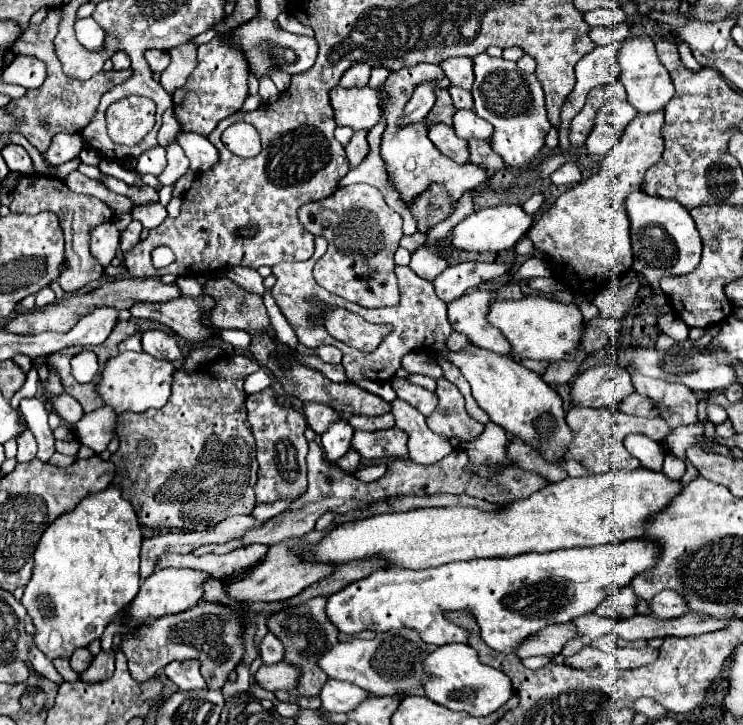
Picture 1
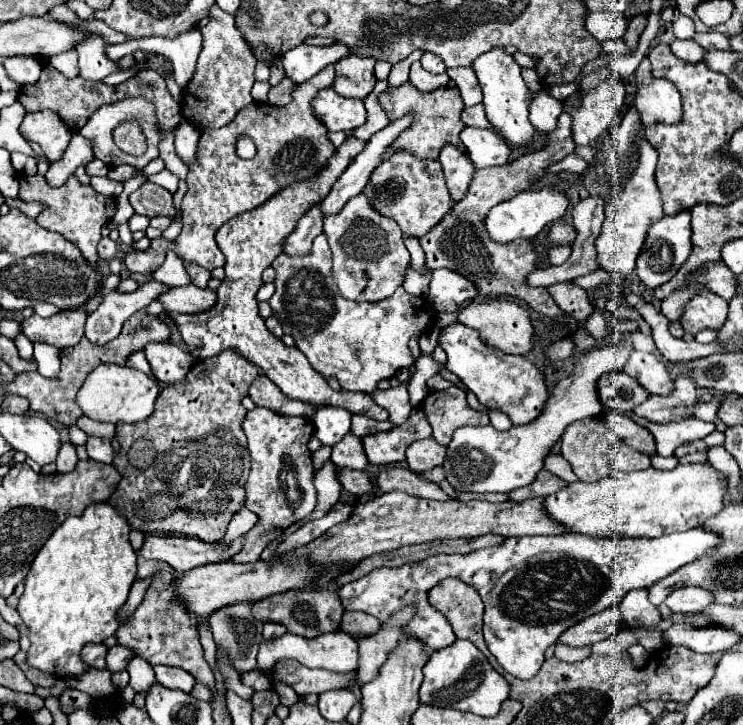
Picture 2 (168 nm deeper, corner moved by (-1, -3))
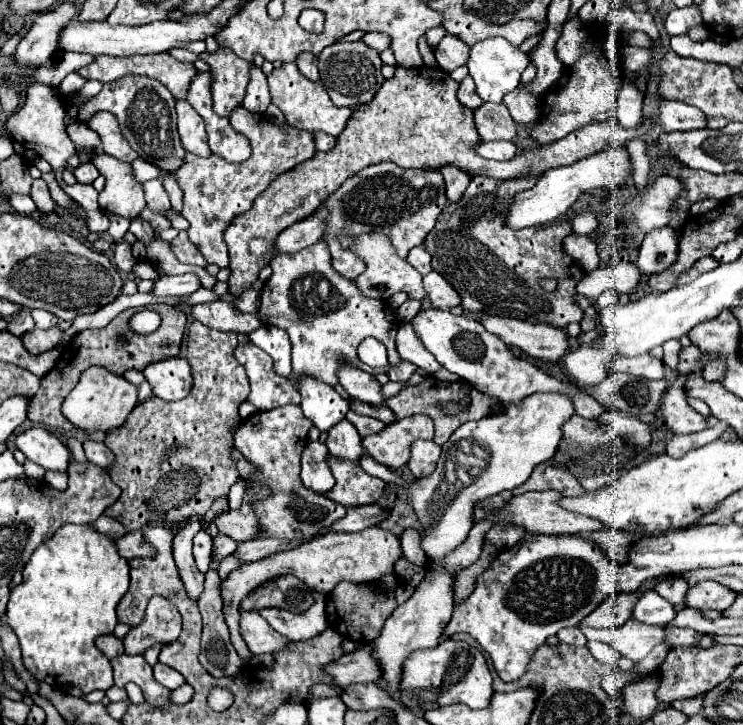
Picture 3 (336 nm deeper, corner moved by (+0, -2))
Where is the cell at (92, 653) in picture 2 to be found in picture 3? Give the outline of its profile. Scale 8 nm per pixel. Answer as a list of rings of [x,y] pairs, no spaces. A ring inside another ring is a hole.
[[[114,634],[98,636],[98,638],[96,638],[96,648],[98,648],[100,652],[104,652],[104,656],[106,656],[108,660],[112,660],[112,658],[116,658],[116,656],[120,656],[120,654],[124,652],[122,640],[116,638]]]

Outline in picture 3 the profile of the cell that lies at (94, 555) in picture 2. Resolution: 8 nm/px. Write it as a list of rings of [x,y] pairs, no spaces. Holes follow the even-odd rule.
[[[64,524],[48,542],[42,542],[34,550],[30,562],[22,570],[22,584],[12,588],[6,622],[12,626],[20,640],[24,668],[28,668],[28,672],[32,672],[38,680],[52,686],[72,684],[78,686],[84,694],[92,690],[108,690],[114,686],[110,660],[94,646],[96,636],[112,634],[116,628],[116,606],[126,594],[130,582],[130,562],[116,554],[112,540],[114,538],[108,538],[106,534],[98,534],[92,524]]]

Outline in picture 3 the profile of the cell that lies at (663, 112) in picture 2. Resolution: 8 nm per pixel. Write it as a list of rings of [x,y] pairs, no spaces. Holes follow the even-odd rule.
[[[666,98],[660,100],[658,116],[666,132],[686,132],[686,130],[704,128],[704,120],[706,120],[698,108]]]

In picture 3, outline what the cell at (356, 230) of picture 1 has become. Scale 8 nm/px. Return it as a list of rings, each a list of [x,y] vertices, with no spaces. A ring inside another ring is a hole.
[[[340,234],[338,242],[342,248],[358,254],[358,258],[362,258],[366,264],[366,270],[354,280],[364,296],[388,300],[396,292],[406,292],[410,298],[422,300],[422,296],[426,294],[424,286],[422,286],[422,274],[412,264],[408,264],[408,260],[404,260],[396,254],[396,248],[392,246],[392,242],[388,240],[386,234],[360,234],[360,236]]]

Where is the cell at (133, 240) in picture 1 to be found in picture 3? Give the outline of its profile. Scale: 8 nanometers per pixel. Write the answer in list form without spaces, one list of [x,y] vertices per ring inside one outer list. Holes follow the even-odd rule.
[[[134,218],[134,220],[130,222],[130,232],[132,232],[140,242],[144,242],[146,246],[154,240],[155,236],[152,226],[150,226],[146,220],[142,220],[142,218]]]

